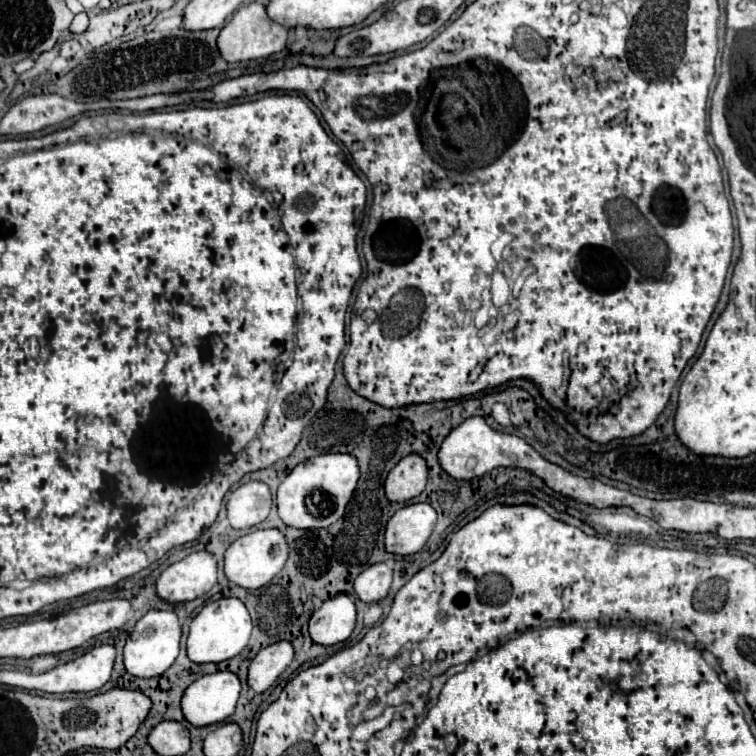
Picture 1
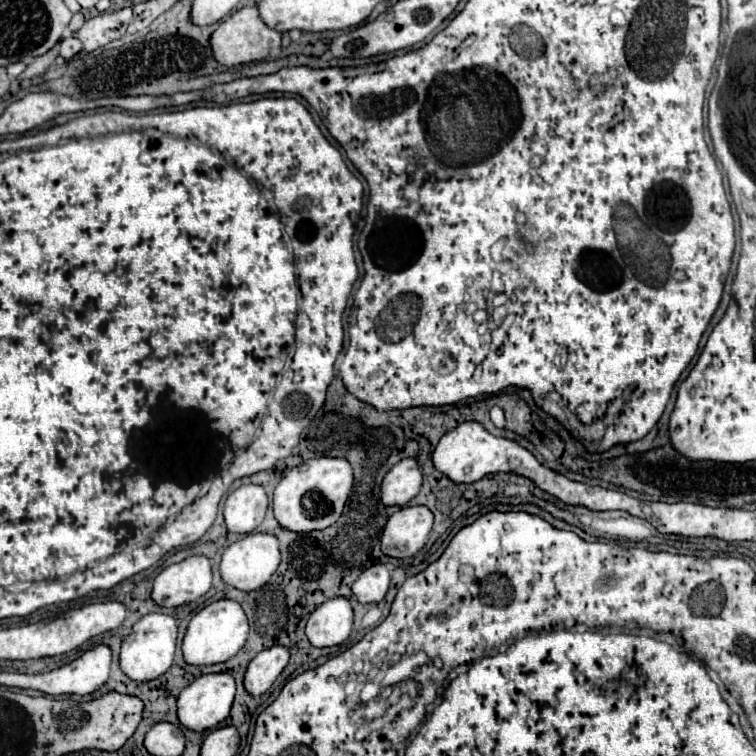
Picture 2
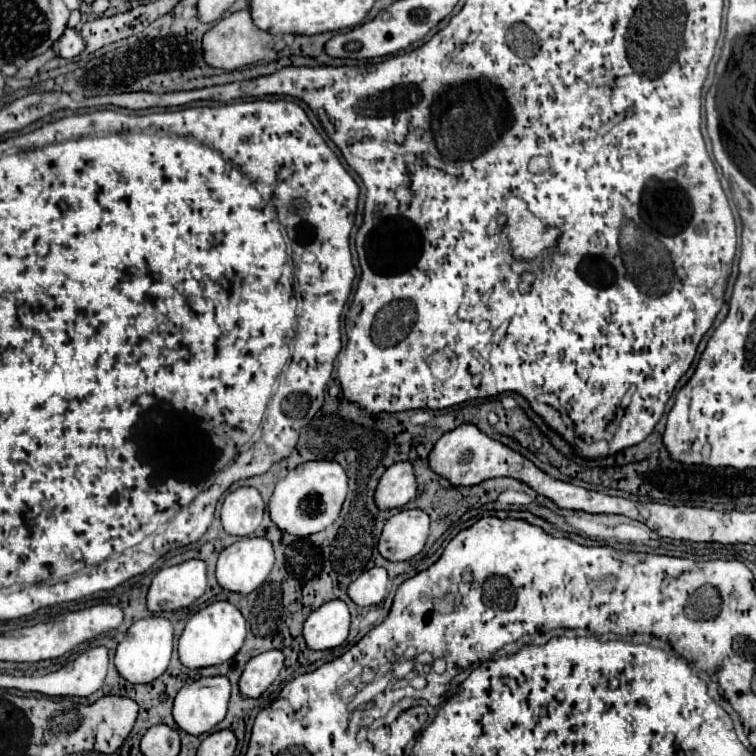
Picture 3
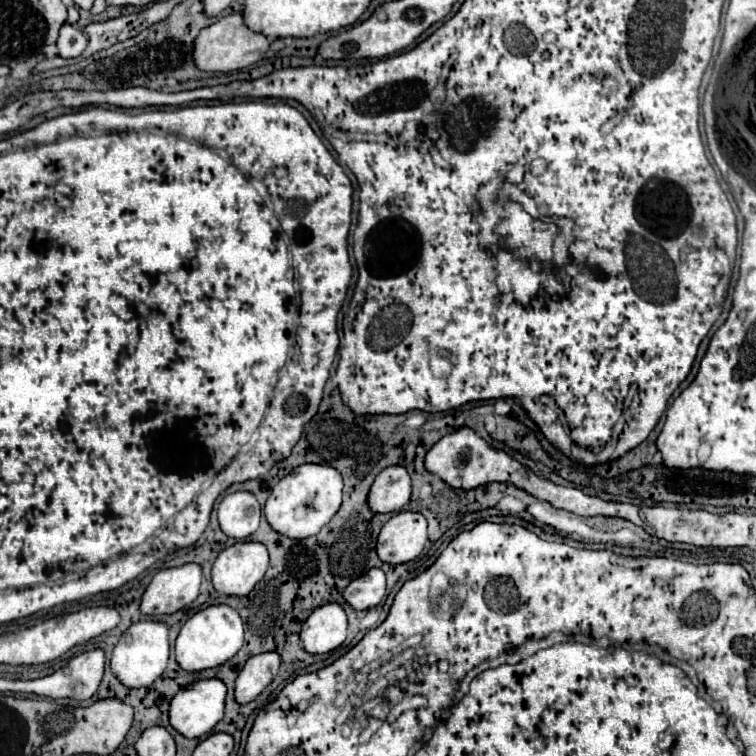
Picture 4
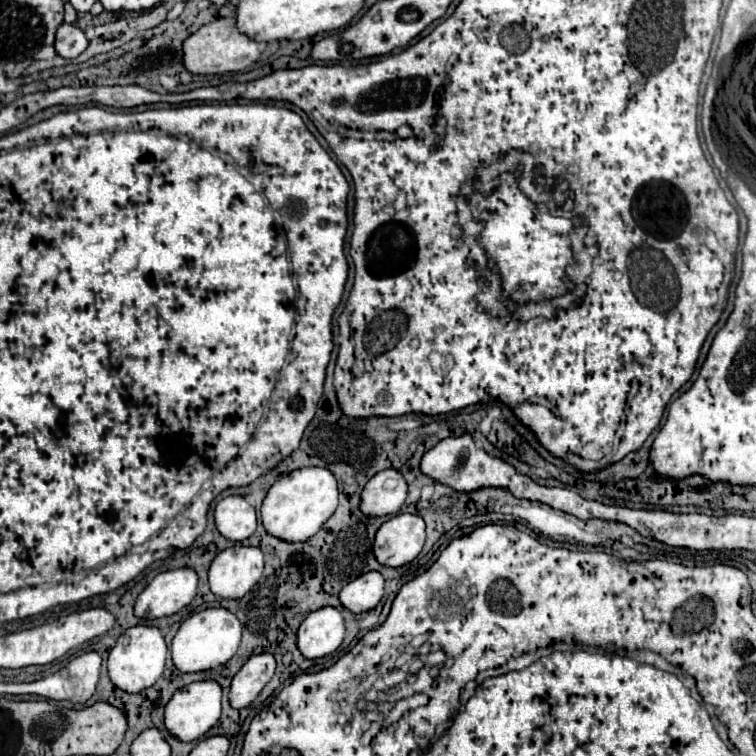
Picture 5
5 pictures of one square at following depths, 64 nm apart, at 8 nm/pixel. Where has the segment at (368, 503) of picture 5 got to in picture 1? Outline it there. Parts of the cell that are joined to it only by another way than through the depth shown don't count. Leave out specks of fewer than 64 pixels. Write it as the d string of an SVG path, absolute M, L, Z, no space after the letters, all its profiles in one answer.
M420 454L404 456L388 474L384 490L392 502L408 502L416 498L428 480L428 466Z

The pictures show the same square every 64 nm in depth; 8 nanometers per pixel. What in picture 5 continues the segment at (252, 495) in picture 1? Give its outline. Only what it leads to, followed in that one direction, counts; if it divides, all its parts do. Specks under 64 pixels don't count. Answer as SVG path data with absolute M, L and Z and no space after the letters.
M226 496L216 506L218 532L228 538L242 542L256 530L256 508L246 502L244 496Z

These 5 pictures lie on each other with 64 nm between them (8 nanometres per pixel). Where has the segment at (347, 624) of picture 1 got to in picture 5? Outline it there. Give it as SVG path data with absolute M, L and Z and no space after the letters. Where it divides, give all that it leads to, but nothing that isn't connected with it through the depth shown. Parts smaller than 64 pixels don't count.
M324 606L310 612L298 630L298 648L306 658L322 658L344 640L344 618L340 610Z

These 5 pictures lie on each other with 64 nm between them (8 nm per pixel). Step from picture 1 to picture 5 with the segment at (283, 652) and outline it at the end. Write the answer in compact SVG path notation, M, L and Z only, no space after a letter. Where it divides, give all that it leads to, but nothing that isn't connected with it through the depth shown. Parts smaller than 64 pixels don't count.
M272 654L250 656L248 662L232 680L230 704L232 708L246 708L262 692L276 672L276 658Z

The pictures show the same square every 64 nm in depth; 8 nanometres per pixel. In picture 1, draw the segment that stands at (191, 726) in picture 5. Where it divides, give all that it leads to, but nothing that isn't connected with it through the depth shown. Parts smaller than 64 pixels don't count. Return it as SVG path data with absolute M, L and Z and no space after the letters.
M214 672L200 676L184 692L184 718L194 726L224 722L234 714L240 688L240 680L234 672Z

